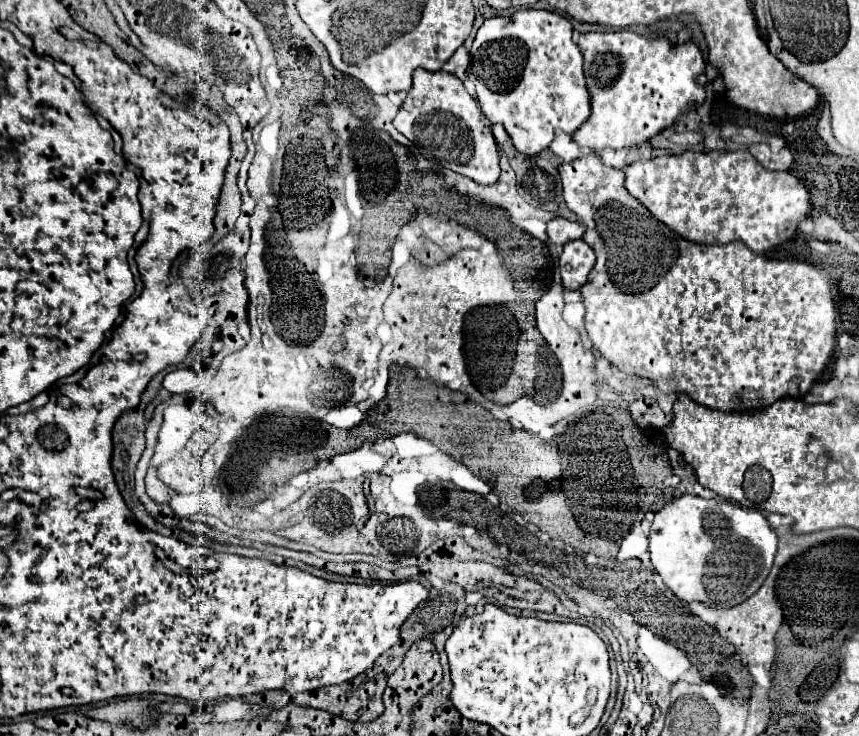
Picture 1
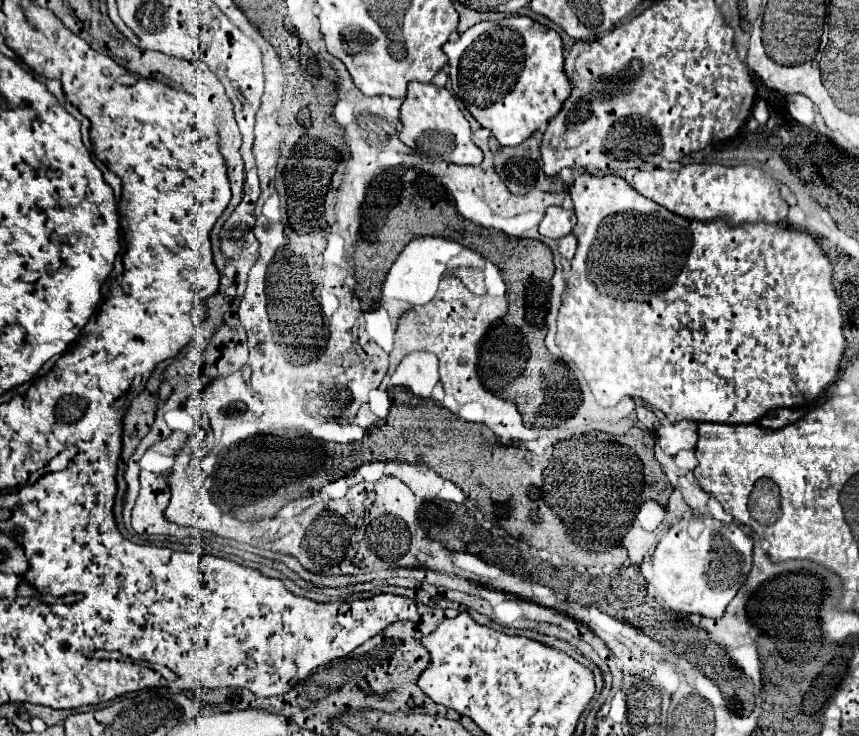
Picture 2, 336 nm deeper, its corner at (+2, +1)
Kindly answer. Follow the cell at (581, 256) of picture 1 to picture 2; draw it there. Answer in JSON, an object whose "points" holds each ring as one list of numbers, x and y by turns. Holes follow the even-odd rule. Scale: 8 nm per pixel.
{"points":[[572,234,564,236,558,240,558,248,560,248,560,254,566,258,566,260,572,260,574,254,576,254,576,238]]}

